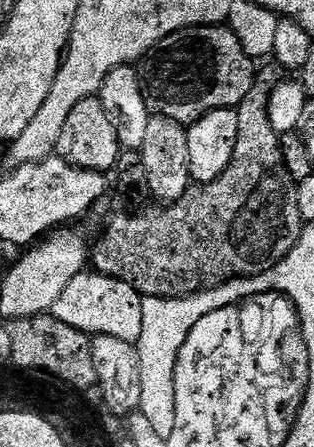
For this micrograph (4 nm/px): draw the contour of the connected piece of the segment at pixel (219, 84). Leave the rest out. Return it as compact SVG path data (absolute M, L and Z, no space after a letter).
M226 24L194 26L161 40L141 59L137 69L152 115L182 124L193 123L214 110L238 108L257 77L256 63Z

